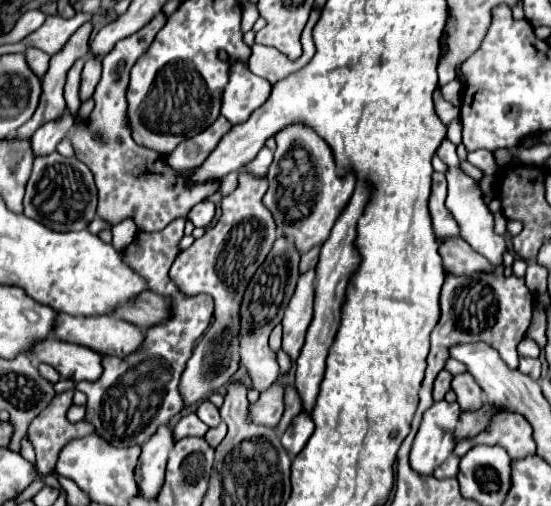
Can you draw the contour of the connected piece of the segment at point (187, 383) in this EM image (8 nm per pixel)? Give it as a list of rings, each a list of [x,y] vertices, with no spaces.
[[[242,176],[238,188],[222,200],[222,216],[218,224],[208,228],[200,240],[194,240],[190,248],[182,250],[168,272],[170,280],[178,286],[180,292],[187,296],[210,294],[216,304],[212,330],[208,330],[206,338],[196,344],[180,380],[186,406],[206,400],[212,392],[224,388],[240,368],[240,300],[248,280],[252,278],[252,272],[256,272],[256,268],[264,262],[266,254],[272,250],[274,240],[278,238],[272,214],[262,204],[266,188],[266,180],[252,180],[252,176]]]

